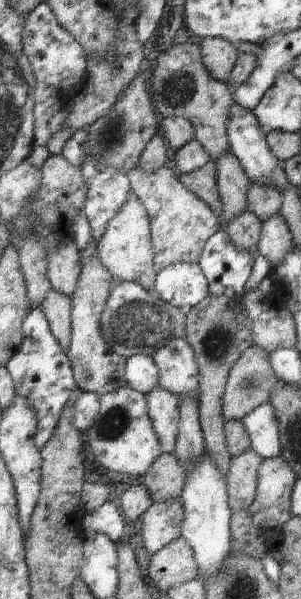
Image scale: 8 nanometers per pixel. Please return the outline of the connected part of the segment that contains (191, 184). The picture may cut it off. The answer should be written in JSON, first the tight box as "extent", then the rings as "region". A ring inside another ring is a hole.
{"extent":[178,160,223,218],"region":[[[210,160],[206,166],[186,174],[178,174],[180,182],[198,198],[201,198],[220,218],[223,204],[219,195],[216,177],[216,164]]]}

